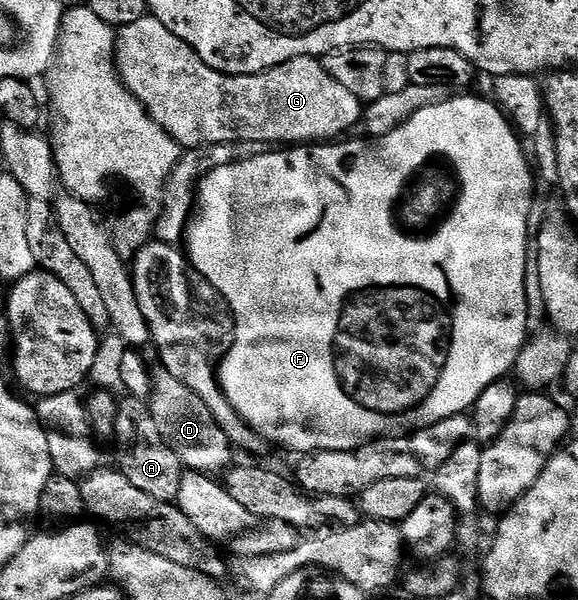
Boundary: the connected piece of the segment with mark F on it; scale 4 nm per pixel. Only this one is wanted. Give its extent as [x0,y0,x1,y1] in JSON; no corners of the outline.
[184,95,536,455]

